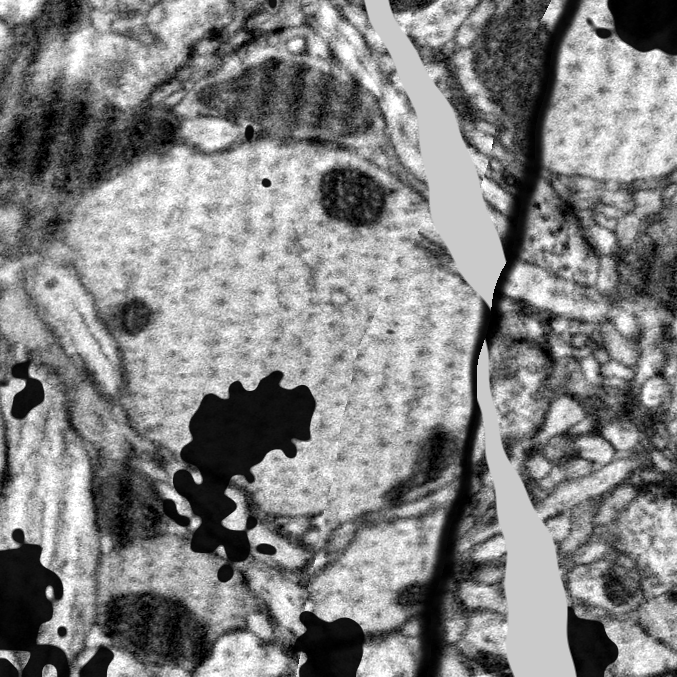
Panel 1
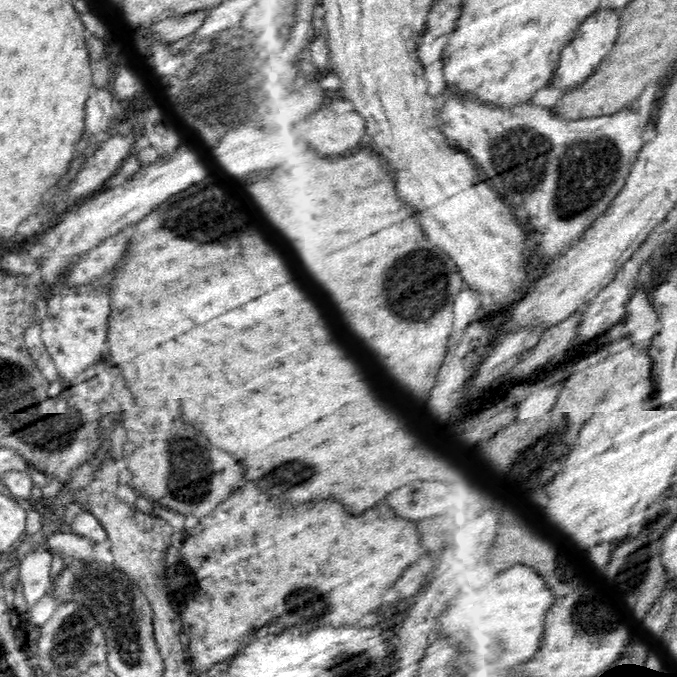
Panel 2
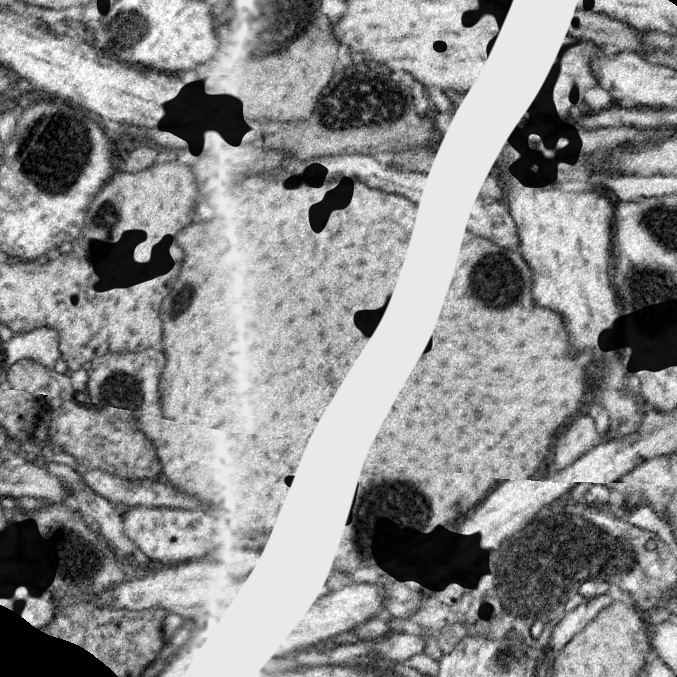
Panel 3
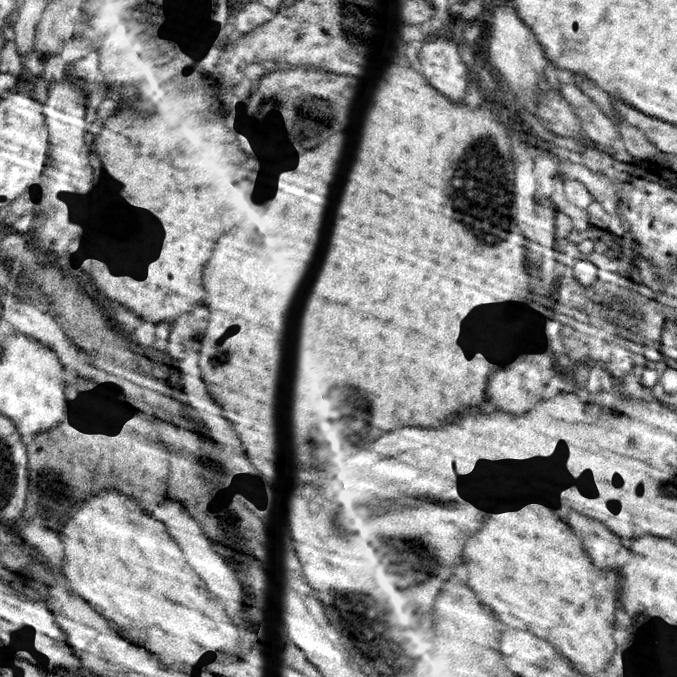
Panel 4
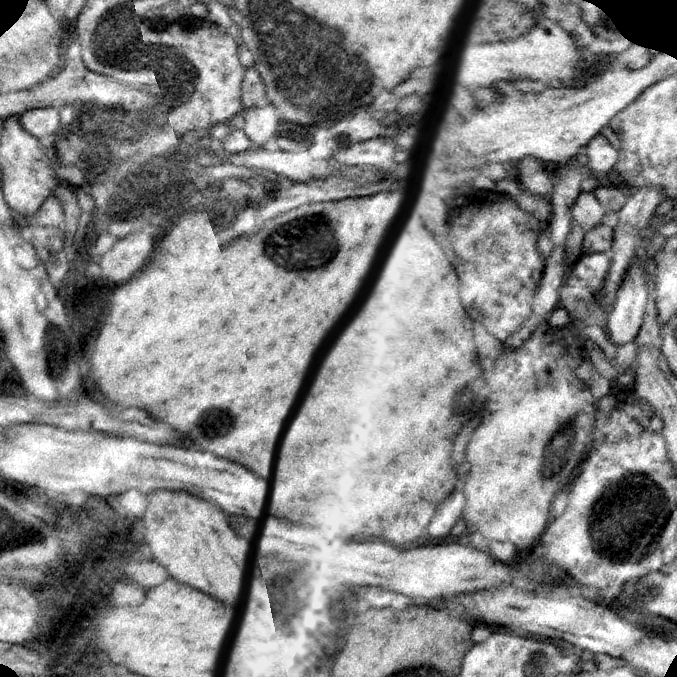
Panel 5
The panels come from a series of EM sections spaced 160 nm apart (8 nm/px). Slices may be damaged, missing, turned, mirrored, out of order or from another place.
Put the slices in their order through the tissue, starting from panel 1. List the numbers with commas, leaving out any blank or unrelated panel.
1, 5, 3, 2, 4

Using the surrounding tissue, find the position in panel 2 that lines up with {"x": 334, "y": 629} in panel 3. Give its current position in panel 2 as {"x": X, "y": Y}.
{"x": 108, "y": 201}

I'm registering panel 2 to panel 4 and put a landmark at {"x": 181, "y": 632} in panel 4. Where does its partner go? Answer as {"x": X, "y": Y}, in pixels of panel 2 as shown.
{"x": 638, "y": 431}

